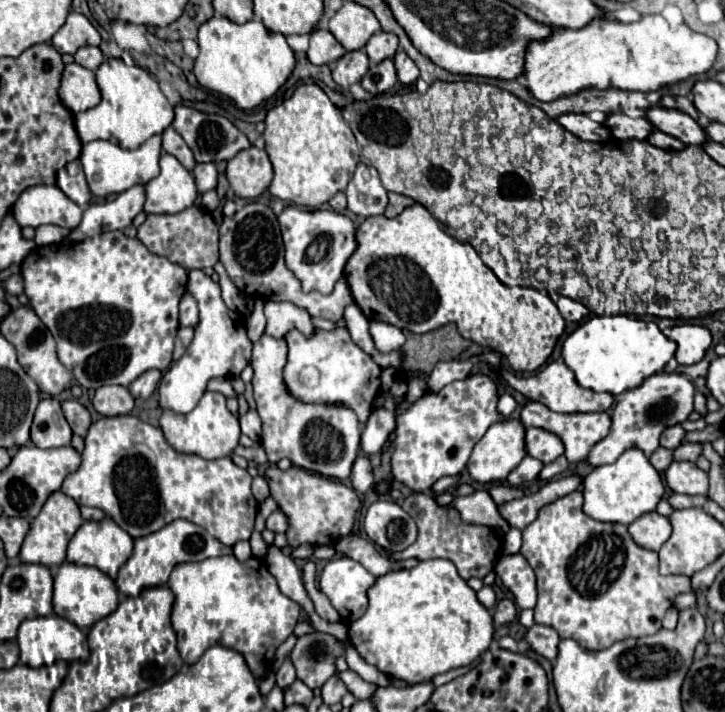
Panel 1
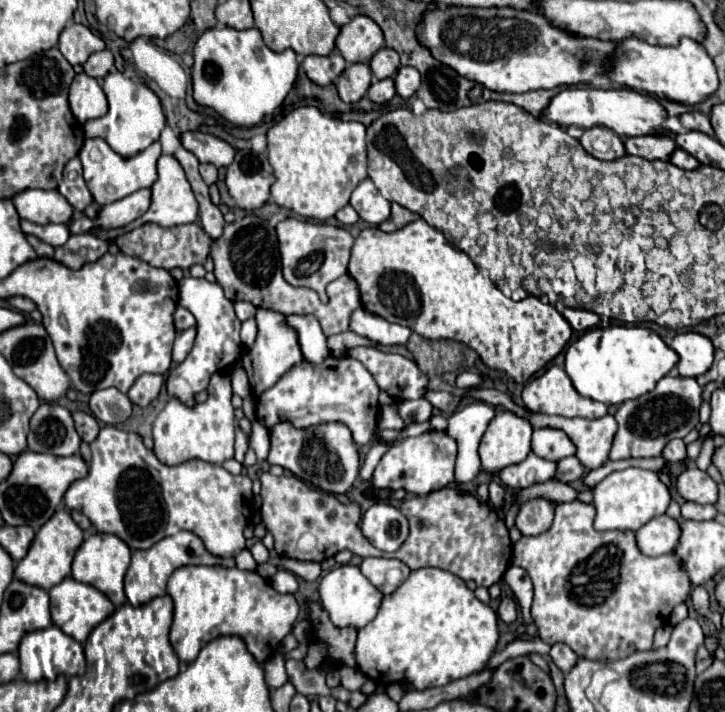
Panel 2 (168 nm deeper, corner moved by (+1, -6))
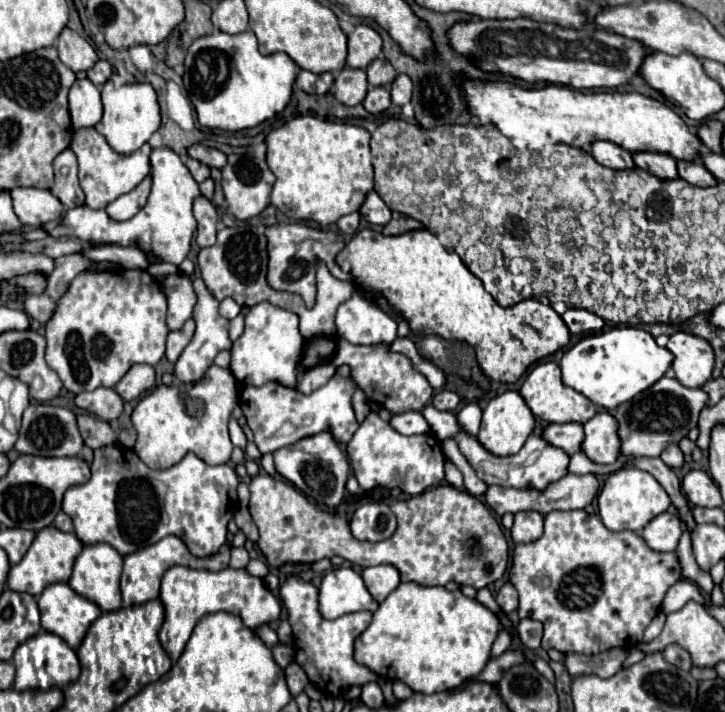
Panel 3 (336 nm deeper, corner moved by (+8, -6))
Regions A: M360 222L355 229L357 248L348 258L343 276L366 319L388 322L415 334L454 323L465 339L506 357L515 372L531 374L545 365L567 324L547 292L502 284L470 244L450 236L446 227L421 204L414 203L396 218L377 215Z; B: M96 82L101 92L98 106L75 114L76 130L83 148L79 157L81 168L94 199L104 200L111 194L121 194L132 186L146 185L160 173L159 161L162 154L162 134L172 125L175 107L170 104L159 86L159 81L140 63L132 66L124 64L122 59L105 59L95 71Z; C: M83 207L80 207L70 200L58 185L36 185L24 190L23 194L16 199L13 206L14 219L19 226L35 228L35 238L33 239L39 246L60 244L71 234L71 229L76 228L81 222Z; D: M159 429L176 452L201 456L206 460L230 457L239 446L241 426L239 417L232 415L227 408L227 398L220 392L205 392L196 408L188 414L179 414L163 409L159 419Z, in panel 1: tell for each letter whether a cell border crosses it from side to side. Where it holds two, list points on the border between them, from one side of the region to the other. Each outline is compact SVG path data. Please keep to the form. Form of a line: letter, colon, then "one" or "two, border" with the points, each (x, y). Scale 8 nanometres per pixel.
A: one
B: two, border (161, 135), (152, 135), (134, 148), (121, 147), (109, 139), (93, 139), (82, 144)
C: two, border (35, 228), (38, 225), (51, 223), (70, 229)
D: one

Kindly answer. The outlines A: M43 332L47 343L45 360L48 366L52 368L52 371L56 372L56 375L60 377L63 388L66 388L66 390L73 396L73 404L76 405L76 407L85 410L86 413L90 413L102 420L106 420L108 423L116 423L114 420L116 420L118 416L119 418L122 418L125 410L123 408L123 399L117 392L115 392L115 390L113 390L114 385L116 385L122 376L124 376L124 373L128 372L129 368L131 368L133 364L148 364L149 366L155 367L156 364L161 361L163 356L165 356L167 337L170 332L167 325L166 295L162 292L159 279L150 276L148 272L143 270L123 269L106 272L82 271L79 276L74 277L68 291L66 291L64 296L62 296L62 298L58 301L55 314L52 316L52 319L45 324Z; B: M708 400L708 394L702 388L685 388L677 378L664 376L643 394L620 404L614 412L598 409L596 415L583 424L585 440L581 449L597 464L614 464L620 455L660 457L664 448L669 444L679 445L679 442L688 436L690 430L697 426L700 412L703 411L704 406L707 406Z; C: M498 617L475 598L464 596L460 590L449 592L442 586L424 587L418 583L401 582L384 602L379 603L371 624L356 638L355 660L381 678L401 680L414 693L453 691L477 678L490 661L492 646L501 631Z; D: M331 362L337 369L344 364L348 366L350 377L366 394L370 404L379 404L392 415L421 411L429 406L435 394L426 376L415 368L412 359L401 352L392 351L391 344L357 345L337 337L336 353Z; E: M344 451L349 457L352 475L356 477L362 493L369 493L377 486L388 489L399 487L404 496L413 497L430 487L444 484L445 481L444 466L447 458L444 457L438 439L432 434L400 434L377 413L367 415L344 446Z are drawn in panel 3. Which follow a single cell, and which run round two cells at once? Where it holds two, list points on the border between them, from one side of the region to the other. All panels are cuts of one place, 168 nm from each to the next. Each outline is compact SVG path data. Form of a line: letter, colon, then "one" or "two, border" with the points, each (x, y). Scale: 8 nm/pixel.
A: two, border (112, 388), (100, 386), (90, 391), (81, 391), (73, 396)
B: two, border (614, 412), (617, 433), (621, 454)
C: one
D: one
E: one

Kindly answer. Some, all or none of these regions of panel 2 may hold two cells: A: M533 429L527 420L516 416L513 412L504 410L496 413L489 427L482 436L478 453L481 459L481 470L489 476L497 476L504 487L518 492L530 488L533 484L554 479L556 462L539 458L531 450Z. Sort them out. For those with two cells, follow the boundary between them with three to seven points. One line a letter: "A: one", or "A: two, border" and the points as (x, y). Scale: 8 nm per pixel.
A: two, border (531, 450), (521, 461), (503, 467), (496, 475)

